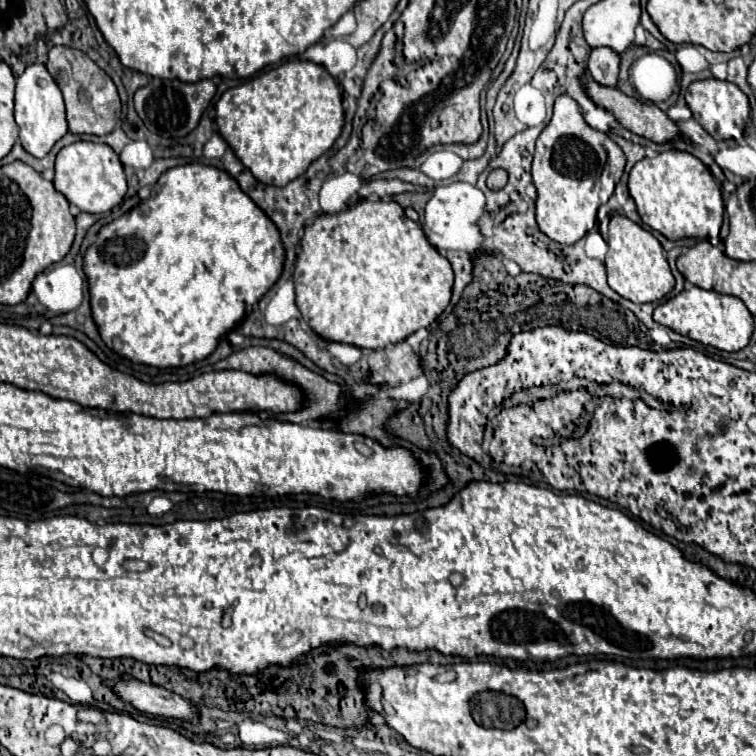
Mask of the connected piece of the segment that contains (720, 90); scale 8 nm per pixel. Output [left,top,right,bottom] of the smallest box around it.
[685,78,749,140]

